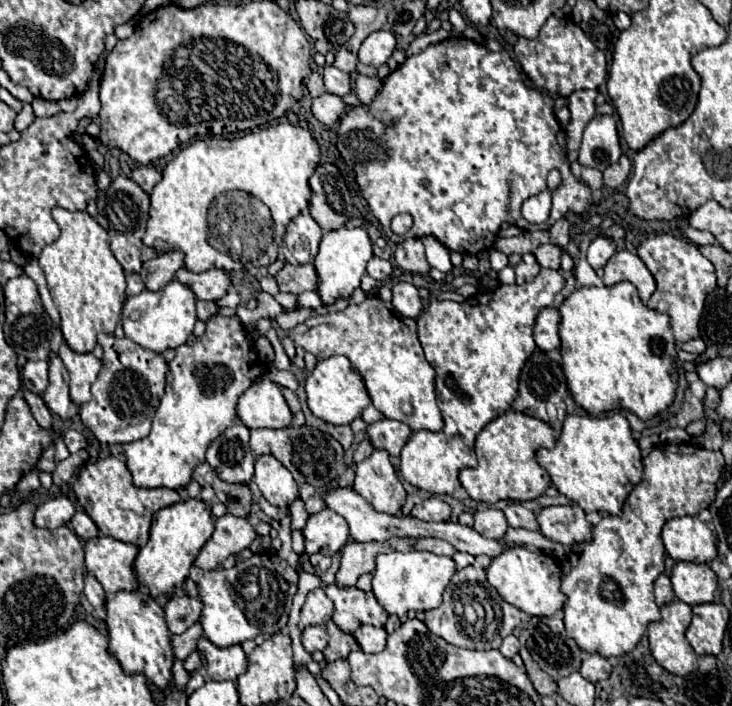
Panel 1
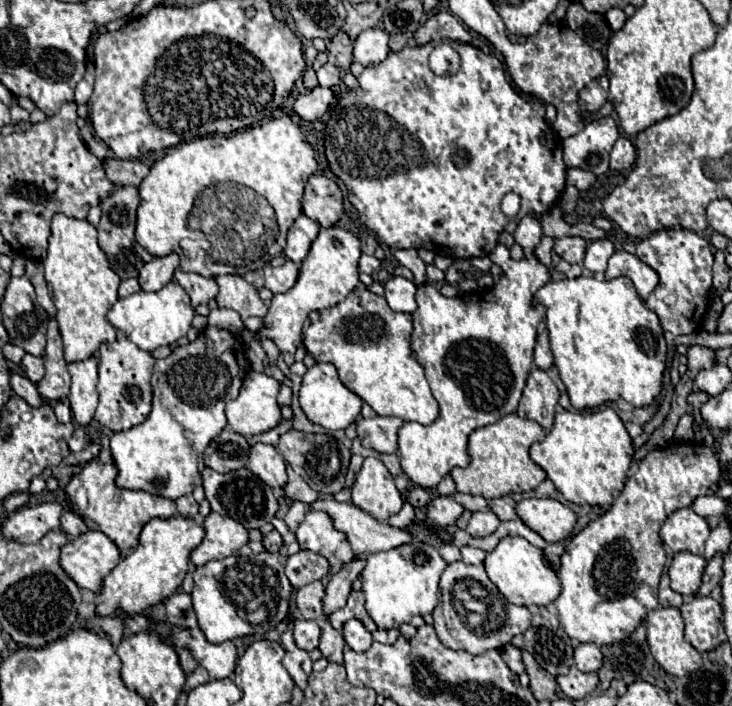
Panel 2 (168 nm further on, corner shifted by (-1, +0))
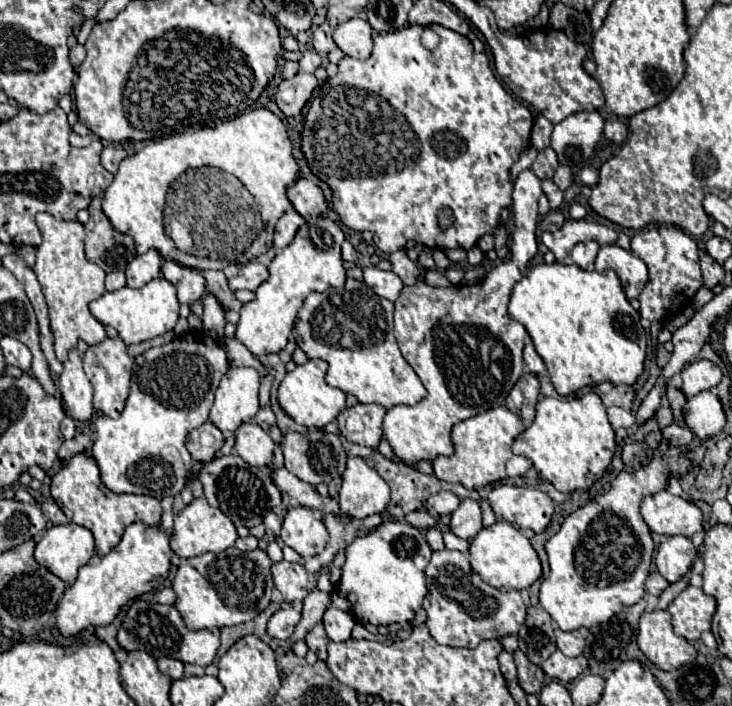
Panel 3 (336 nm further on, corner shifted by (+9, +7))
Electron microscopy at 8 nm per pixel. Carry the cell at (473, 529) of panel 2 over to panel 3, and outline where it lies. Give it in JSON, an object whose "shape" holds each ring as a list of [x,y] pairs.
{"shape":[[[462,499],[460,507],[452,513],[450,531],[458,535],[460,539],[470,541],[480,529],[482,529],[482,511],[480,511],[478,501]]]}

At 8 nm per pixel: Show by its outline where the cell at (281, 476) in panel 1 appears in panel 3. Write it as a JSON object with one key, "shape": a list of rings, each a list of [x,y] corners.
{"shape":[[[242,423],[236,429],[236,453],[250,465],[254,467],[266,467],[272,465],[272,451],[274,451],[274,441],[270,435],[258,425],[258,423]]]}

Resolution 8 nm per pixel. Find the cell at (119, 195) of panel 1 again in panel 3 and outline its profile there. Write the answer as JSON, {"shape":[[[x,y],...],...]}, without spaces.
{"shape":[[[96,197],[90,207],[90,223],[86,225],[86,255],[90,263],[96,263],[106,273],[124,271],[136,257],[134,241],[128,235],[114,231],[108,217],[102,211],[102,197]]]}

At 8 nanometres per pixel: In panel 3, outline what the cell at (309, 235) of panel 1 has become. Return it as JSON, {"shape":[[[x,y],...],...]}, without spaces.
{"shape":[[[288,209],[276,223],[276,231],[274,231],[274,245],[284,249],[286,245],[290,245],[290,241],[294,239],[296,231],[300,229],[300,225],[304,225],[304,219],[294,211]]]}

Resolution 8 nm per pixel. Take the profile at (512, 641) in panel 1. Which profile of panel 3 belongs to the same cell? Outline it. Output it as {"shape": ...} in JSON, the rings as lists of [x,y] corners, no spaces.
{"shape":[[[502,651],[498,659],[500,659],[500,671],[502,671],[504,679],[506,679],[506,681],[510,681],[510,679],[516,679],[516,665],[514,665],[514,659],[512,659],[512,655],[510,655],[508,651]]]}

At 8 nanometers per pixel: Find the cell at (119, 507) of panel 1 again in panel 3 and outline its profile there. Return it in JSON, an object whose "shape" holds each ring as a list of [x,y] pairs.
{"shape":[[[84,453],[74,455],[54,477],[50,483],[54,501],[62,507],[64,515],[82,527],[90,529],[96,539],[96,555],[104,557],[110,553],[112,547],[120,543],[120,537],[124,529],[132,523],[144,523],[144,525],[158,525],[162,507],[160,501],[148,495],[118,495],[108,489],[104,489],[104,483],[100,481],[100,469],[96,461]]]}

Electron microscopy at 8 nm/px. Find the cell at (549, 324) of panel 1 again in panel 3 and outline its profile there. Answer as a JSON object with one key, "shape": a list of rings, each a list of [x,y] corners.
{"shape":[[[526,341],[526,343],[527,344],[525,344],[525,347],[523,349],[524,363],[531,373],[538,375],[546,370],[544,362],[538,354],[534,355],[534,353],[536,353],[536,350],[534,349],[532,341]]]}

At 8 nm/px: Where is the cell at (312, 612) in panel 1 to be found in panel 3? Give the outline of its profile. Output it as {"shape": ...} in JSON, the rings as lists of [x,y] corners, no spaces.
{"shape":[[[282,559],[278,563],[272,563],[270,571],[274,577],[274,587],[282,593],[284,601],[302,601],[308,595],[308,573],[302,565]]]}

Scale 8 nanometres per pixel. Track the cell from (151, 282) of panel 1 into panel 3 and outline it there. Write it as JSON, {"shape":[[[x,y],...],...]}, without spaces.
{"shape":[[[150,249],[144,255],[136,255],[134,261],[126,267],[126,285],[128,287],[144,287],[148,281],[160,277],[160,255]]]}

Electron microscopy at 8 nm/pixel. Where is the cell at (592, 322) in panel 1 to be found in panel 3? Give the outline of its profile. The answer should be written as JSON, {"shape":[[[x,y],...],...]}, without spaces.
{"shape":[[[562,263],[534,265],[514,285],[508,315],[526,327],[558,395],[576,393],[598,381],[634,385],[644,371],[646,331],[614,271],[596,273]]]}

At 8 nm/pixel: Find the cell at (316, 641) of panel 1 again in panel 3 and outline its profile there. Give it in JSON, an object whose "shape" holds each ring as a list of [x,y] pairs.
{"shape":[[[282,607],[282,609],[278,609],[268,619],[266,633],[270,637],[274,637],[274,639],[286,641],[292,635],[292,631],[294,631],[294,627],[296,627],[298,621],[300,621],[300,611],[298,609],[294,609],[294,607]]]}

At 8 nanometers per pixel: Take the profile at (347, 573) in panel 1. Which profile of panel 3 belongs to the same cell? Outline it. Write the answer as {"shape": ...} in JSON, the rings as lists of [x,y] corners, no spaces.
{"shape":[[[312,589],[312,591],[306,595],[306,599],[304,599],[302,619],[300,619],[300,623],[296,625],[292,637],[286,641],[286,645],[292,647],[298,639],[304,639],[306,633],[308,633],[316,623],[322,621],[322,615],[324,615],[324,611],[328,609],[328,605],[330,605],[330,597],[328,597],[326,593],[322,593],[322,591],[318,591],[318,589]]]}

